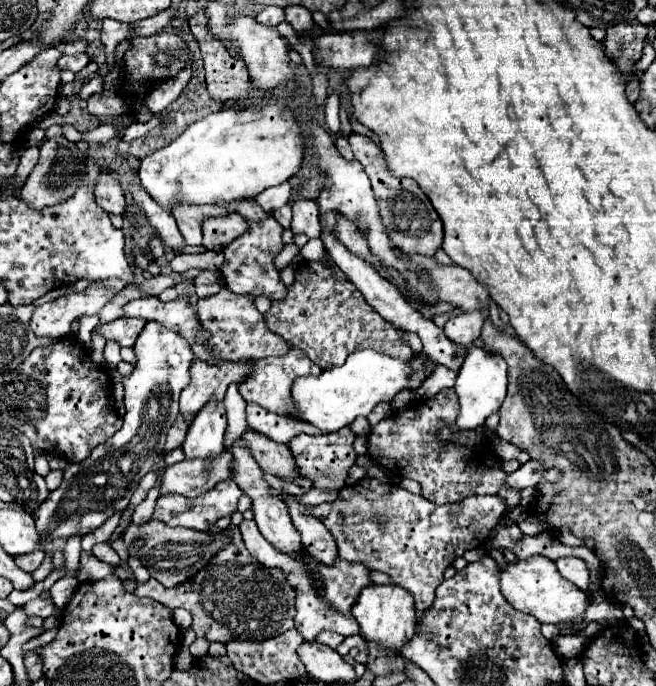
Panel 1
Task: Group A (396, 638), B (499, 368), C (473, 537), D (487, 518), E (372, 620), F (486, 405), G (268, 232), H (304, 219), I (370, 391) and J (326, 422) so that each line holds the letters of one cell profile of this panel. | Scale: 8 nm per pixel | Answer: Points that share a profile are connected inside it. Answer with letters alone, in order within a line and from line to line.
A E
B F
C D
G
H
I J

